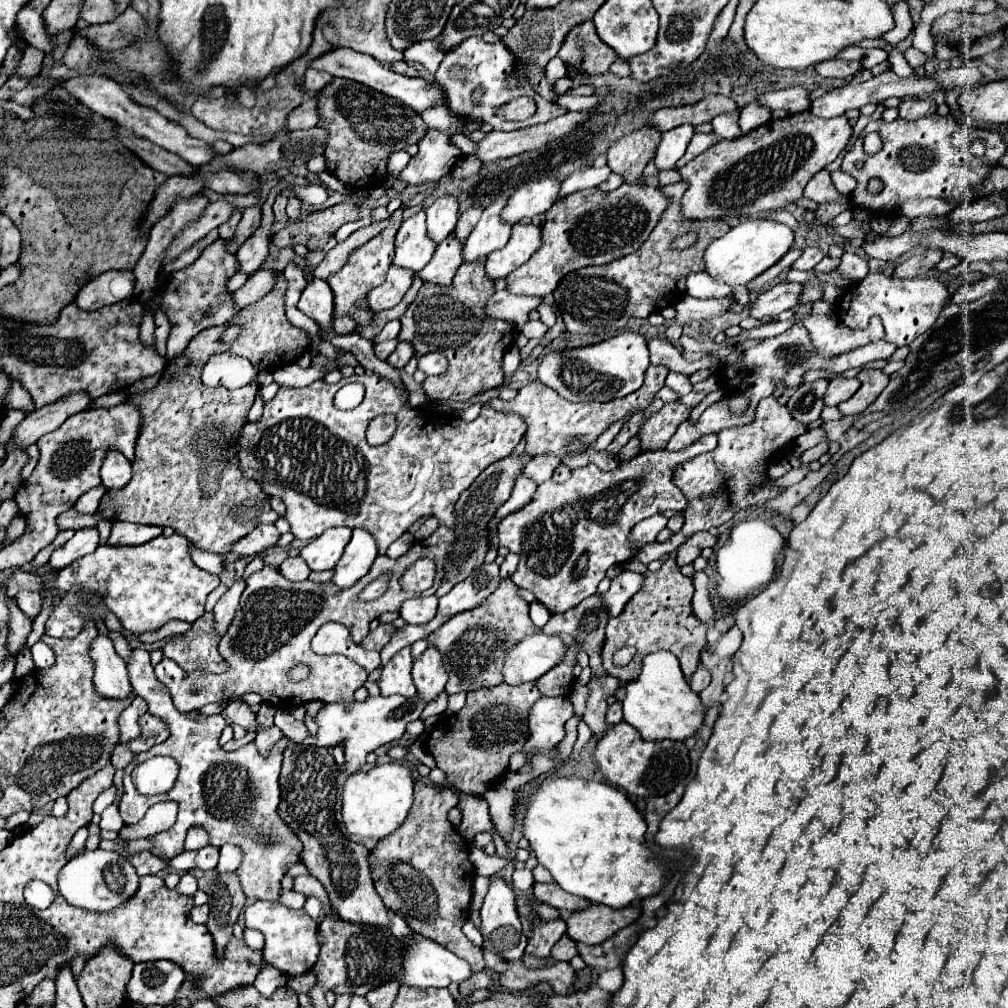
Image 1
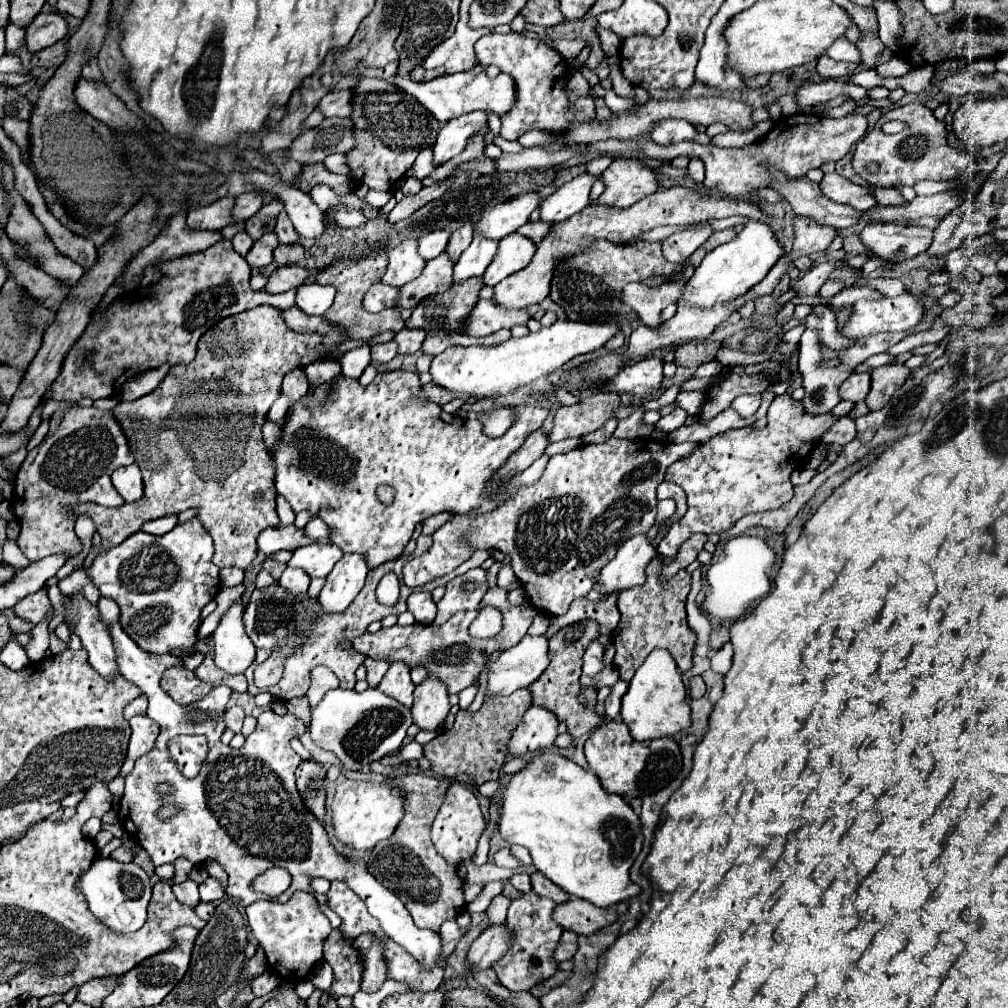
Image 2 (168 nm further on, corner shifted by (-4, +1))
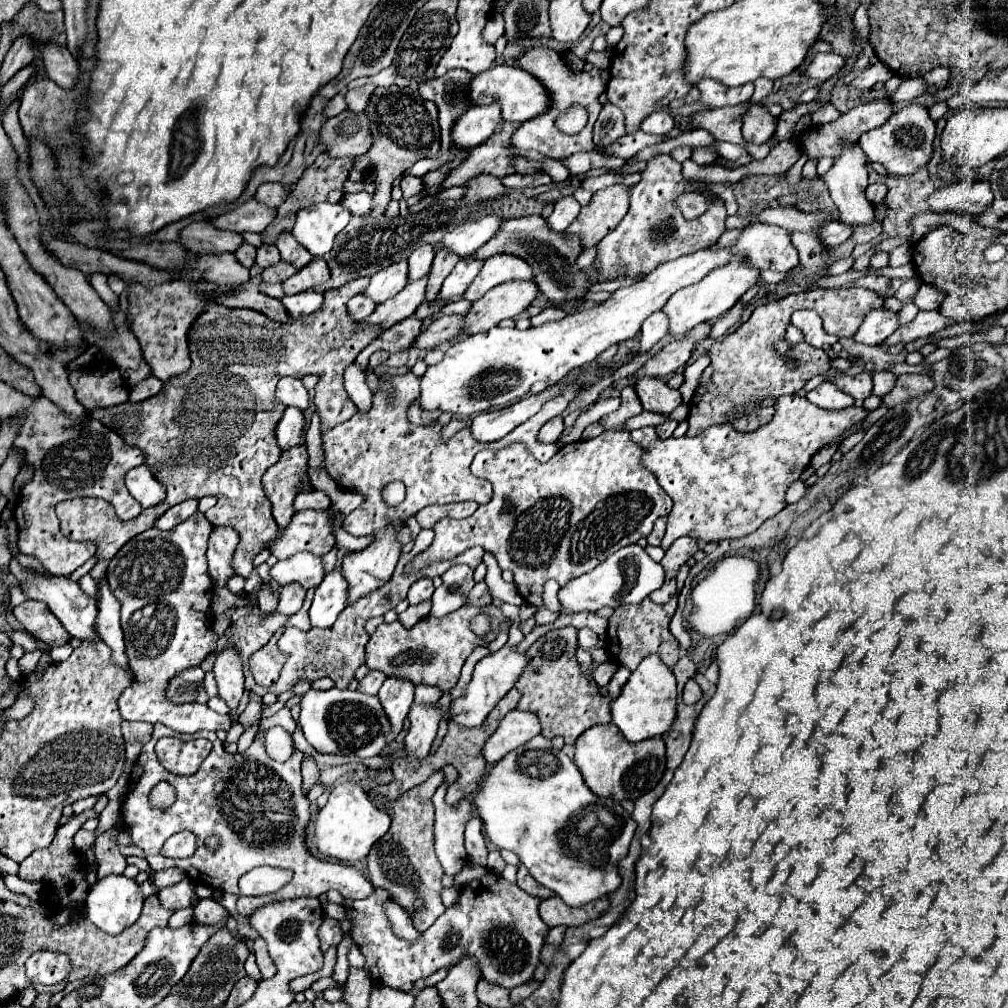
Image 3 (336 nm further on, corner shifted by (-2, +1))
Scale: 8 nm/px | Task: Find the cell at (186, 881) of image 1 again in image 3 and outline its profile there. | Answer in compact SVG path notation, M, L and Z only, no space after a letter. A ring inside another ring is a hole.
M184 877L176 885L170 885L170 887L164 887L158 891L160 903L172 911L192 907L192 895L194 895L194 883L188 877Z

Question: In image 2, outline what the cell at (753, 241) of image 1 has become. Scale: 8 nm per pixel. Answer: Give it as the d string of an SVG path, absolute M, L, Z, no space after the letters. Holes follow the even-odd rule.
M748 221L744 229L736 235L736 239L716 247L702 259L692 279L684 285L680 301L700 309L710 309L714 305L730 303L748 293L754 285L758 285L780 257L782 257L782 245L778 243L774 231L764 223Z

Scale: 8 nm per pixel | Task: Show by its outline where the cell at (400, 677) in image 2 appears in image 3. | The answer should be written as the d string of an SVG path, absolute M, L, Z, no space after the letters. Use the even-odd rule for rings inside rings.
M388 677L384 681L384 685L380 687L380 703L392 723L392 735L388 737L388 741L392 741L400 729L402 729L402 723L408 715L408 709L414 701L414 683L408 683L406 679L392 679Z

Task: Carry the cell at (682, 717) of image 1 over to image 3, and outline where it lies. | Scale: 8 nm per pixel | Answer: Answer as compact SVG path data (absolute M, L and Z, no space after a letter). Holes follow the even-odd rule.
M648 655L642 659L638 669L630 675L618 699L612 701L612 721L624 733L630 743L638 743L642 739L660 737L668 727L672 727L676 719L676 677L664 665L658 655Z

